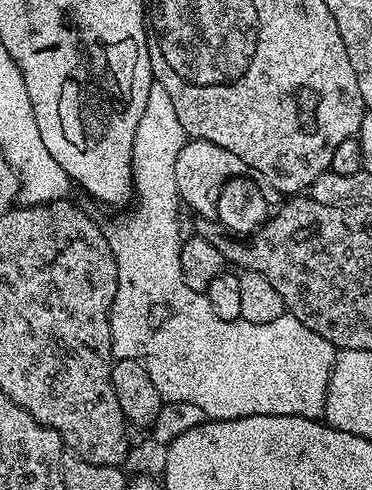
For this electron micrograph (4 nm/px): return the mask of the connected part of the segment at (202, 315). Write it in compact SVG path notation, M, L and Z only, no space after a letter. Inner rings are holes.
M156 82L151 83L148 106L144 106L144 115L140 117L140 126L136 126L132 142L130 165L134 175L134 199L129 209L130 216L122 216L104 228L118 271L116 298L110 307L110 355L114 360L140 360L163 401L172 404L192 402L192 406L200 406L200 410L204 410L206 417L212 420L231 420L256 414L319 419L326 411L326 391L336 355L333 346L320 338L320 334L308 330L308 326L301 324L292 314L283 314L263 324L253 324L244 319L234 323L221 321L205 294L192 290L192 286L184 282L180 270L184 232L178 229L180 201L176 190L176 158L187 139L180 118L176 118L168 90Z

